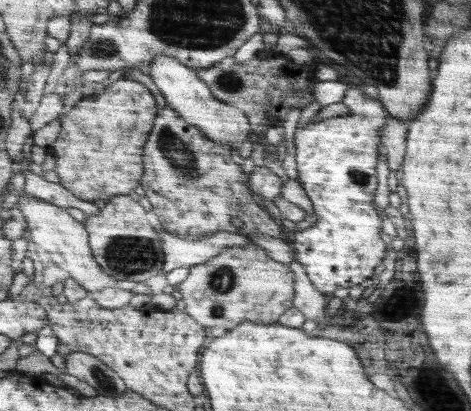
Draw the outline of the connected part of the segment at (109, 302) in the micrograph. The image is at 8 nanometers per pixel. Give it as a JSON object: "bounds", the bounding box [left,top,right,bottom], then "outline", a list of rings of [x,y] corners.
{"bounds":[17,191,135,309],"outline":[[[25,191],[22,192],[17,205],[22,209],[28,223],[27,229],[31,233],[31,241],[33,239],[33,243],[43,247],[51,255],[51,259],[69,273],[71,279],[84,286],[89,292],[89,297],[99,306],[105,309],[121,309],[133,301],[135,293],[121,289],[121,281],[101,269],[91,251],[84,225],[72,218],[65,208],[57,207],[48,201],[41,201],[32,195],[26,195]]]}

